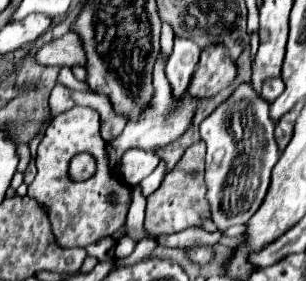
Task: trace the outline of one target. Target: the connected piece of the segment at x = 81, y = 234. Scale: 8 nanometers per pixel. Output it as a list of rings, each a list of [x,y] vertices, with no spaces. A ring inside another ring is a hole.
[[[72,107],[56,115],[38,145],[36,179],[28,185],[28,195],[44,203],[50,211],[52,229],[58,245],[86,247],[118,229],[126,227],[128,207],[132,203],[132,187],[108,165],[106,141],[100,137],[100,115],[90,107]],[[88,151],[96,157],[96,173],[80,183],[68,179],[68,163],[76,153]],[[110,193],[118,193],[118,205],[110,205]]]

